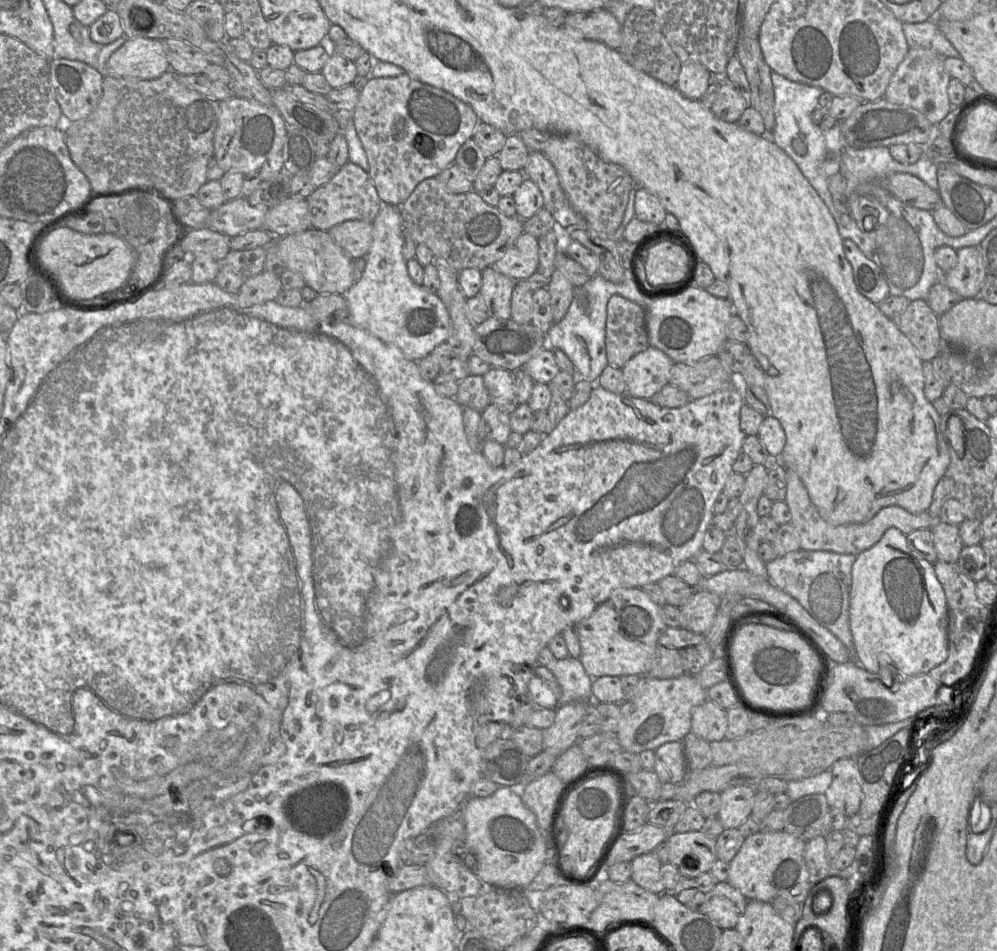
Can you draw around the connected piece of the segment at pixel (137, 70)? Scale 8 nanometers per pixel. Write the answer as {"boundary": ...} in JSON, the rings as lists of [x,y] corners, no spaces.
{"boundary":[[[134,38],[118,48],[106,65],[106,74],[156,79],[170,70],[166,54],[166,39]]]}

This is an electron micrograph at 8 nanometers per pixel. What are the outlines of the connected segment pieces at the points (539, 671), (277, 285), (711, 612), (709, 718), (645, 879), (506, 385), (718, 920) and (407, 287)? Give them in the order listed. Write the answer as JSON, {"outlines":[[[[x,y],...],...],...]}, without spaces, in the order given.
{"outlines":[[[[542,665],[534,667],[534,674],[528,685],[531,699],[542,708],[557,709],[560,705],[561,687],[556,677]]],[[[262,271],[245,279],[237,292],[237,302],[240,307],[251,307],[275,300],[281,290],[280,276]]],[[[695,589],[693,596],[680,607],[682,627],[704,634],[714,623],[721,596],[703,589]]],[[[706,699],[695,707],[691,716],[691,732],[708,742],[725,739],[728,728],[727,710]]],[[[644,853],[631,861],[631,879],[639,886],[656,894],[664,893],[659,859],[652,853]]],[[[491,367],[483,375],[490,396],[490,403],[511,414],[519,405],[514,385],[514,373],[499,367]]],[[[718,882],[706,894],[702,913],[707,915],[722,930],[735,928],[744,913],[748,900],[729,882]]],[[[383,204],[372,224],[372,244],[365,256],[365,268],[353,286],[343,294],[349,304],[349,321],[383,342],[398,347],[407,358],[419,361],[437,345],[447,342],[451,332],[449,312],[437,293],[429,292],[423,285],[416,284],[409,275],[407,261],[402,254],[403,222],[399,207]]]]}

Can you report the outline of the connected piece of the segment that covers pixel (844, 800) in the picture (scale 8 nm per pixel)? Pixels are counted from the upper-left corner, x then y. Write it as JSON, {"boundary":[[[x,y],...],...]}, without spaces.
{"boundary":[[[841,758],[831,766],[832,783],[825,792],[831,808],[851,817],[859,812],[863,792],[856,758]]]}

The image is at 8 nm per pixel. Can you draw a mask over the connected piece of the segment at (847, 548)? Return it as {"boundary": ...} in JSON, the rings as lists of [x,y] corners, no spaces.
{"boundary":[[[786,469],[786,474],[787,493],[785,501],[791,512],[790,523],[794,526],[800,537],[800,547],[803,550],[832,551],[841,554],[858,555],[875,545],[890,527],[895,527],[903,534],[908,535],[918,529],[931,530],[938,520],[938,518],[932,518],[927,511],[913,514],[900,506],[891,505],[882,508],[873,518],[865,523],[833,526],[821,517],[798,474],[791,469]]]}

